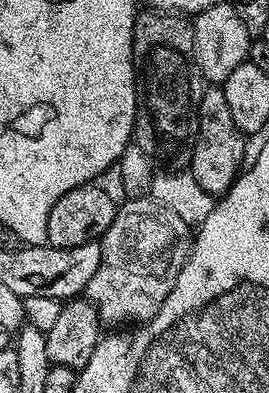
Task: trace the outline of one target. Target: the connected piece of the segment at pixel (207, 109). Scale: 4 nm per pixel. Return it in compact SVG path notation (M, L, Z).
M206 86L203 101L199 101L199 133L195 141L195 153L191 174L208 195L220 197L231 189L245 167L246 136L231 121L231 108L227 106L224 86Z

